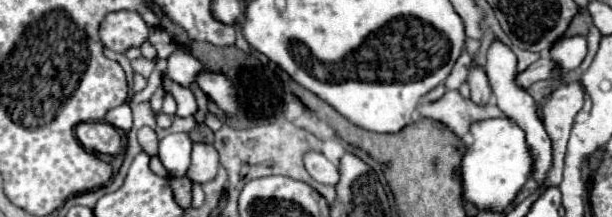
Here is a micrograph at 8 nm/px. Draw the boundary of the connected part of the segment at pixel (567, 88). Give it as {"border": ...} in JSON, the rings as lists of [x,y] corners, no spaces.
{"border":[[[579,82],[557,86],[543,102],[543,124],[553,142],[553,164],[545,176],[543,188],[559,186],[563,174],[563,158],[571,134],[573,118],[583,108],[583,92]]]}

